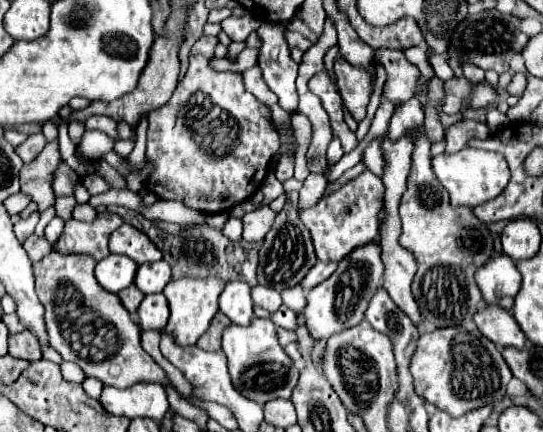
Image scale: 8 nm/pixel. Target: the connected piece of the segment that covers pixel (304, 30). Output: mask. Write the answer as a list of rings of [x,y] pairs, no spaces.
[[[294,17],[290,23],[286,23],[286,27],[288,27],[290,31],[298,31],[298,33],[302,33],[302,35],[308,37],[310,41],[316,41],[316,39],[318,39],[318,37],[316,37],[308,27],[306,27],[306,23],[304,23],[302,19],[298,19],[298,17]]]

